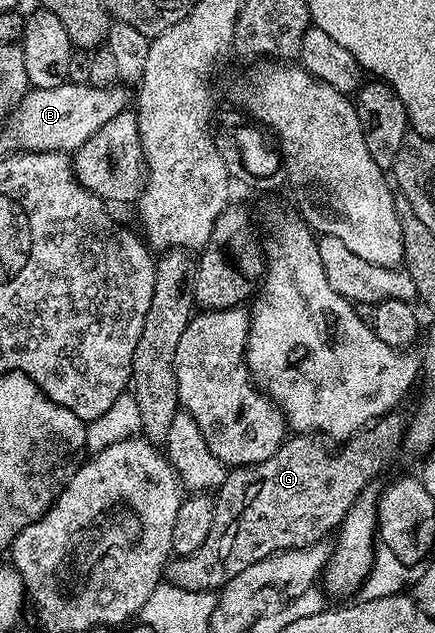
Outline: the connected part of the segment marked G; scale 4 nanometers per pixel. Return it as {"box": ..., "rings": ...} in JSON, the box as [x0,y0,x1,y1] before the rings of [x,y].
{"box":[163,411,406,591],"rings":[[[393,411],[379,417],[365,429],[358,430],[353,437],[336,447],[336,450],[327,449],[319,436],[292,435],[285,440],[277,453],[270,455],[270,459],[257,465],[233,468],[215,494],[214,523],[210,523],[210,535],[206,535],[206,543],[202,543],[202,547],[198,547],[198,551],[190,555],[169,560],[164,566],[163,580],[186,591],[219,591],[245,567],[258,563],[258,559],[266,559],[275,553],[301,549],[316,541],[325,540],[329,534],[340,528],[342,519],[360,497],[360,492],[369,488],[373,484],[372,480],[402,453],[406,421],[398,414],[399,412]]]}

